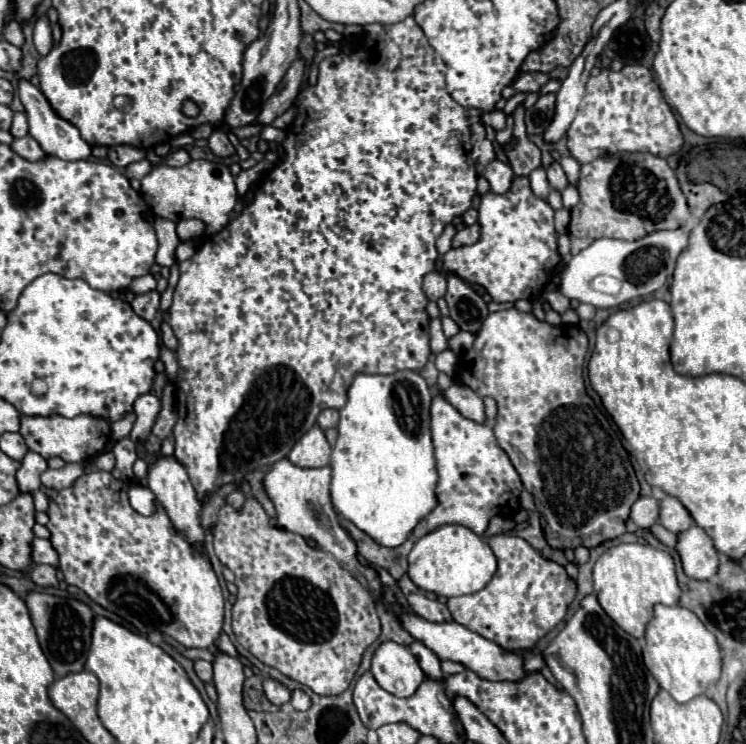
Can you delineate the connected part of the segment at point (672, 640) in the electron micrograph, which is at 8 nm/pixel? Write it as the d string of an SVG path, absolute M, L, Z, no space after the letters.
M655 605L655 613L645 631L647 659L645 665L649 673L657 679L661 689L665 689L675 701L687 703L697 695L703 695L707 687L715 685L721 675L721 649L713 633L701 625L701 619L681 607L681 605Z

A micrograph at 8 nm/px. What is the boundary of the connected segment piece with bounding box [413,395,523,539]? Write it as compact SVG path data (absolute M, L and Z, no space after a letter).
M437 395L431 405L431 437L439 473L435 489L437 507L417 523L417 529L413 529L415 539L447 523L457 523L469 527L477 535L485 535L491 517L497 513L511 517L519 511L523 483L507 453L497 445L491 427L463 417L443 395Z

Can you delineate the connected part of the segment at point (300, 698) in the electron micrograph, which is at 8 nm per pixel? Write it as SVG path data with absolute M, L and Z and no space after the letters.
M297 689L297 691L293 691L293 695L291 695L291 705L293 705L297 711L307 711L309 705L311 705L311 699L307 697L307 693L303 693L301 689Z

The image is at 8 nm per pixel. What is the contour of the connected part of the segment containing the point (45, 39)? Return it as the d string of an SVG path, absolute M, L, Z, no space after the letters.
M39 17L37 23L35 23L35 31L33 31L33 41L35 41L35 47L39 51L41 57L45 57L51 47L53 47L53 39L51 39L51 25L45 17Z

